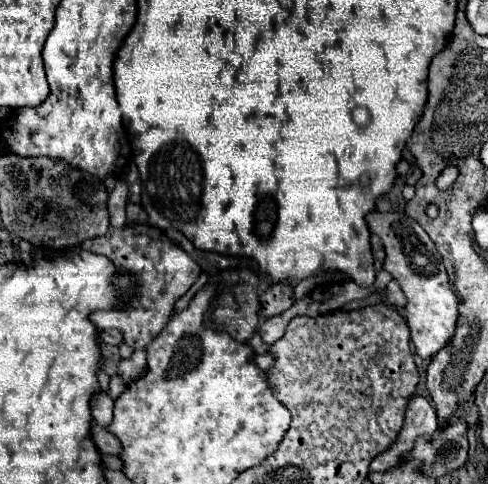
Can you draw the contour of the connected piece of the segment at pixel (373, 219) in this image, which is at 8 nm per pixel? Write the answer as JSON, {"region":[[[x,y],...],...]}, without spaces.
{"region":[[[371,211],[365,221],[371,233],[381,237],[381,243],[385,247],[383,269],[391,273],[391,277],[399,283],[401,291],[407,297],[405,319],[411,331],[411,341],[419,357],[433,357],[451,341],[455,333],[455,321],[459,317],[459,299],[449,287],[449,277],[441,261],[441,255],[435,249],[429,235],[423,231],[423,227],[405,213]]]}

